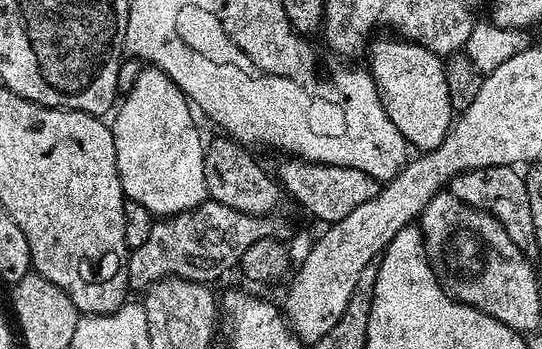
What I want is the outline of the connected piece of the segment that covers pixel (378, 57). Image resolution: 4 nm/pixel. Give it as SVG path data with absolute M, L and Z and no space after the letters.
M403 38L388 39L392 40L377 39L371 45L370 75L376 81L380 101L386 114L390 114L390 122L398 126L402 138L413 149L427 150L442 146L454 123L450 90L446 88L444 60L437 52L426 50L426 46L421 44Z

